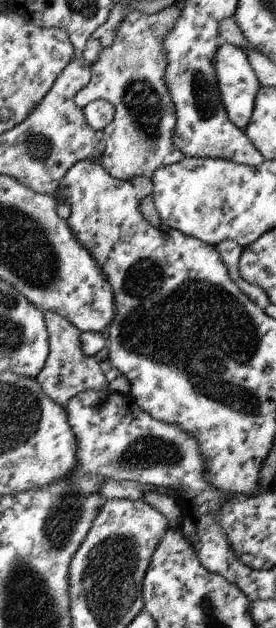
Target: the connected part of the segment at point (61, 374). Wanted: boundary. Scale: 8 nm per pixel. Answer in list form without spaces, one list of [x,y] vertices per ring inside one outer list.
[[[44,311],[43,313],[47,323],[50,354],[44,363],[43,370],[35,376],[35,379],[42,386],[47,397],[63,407],[68,399],[83,390],[106,391],[106,380],[104,380],[104,374],[100,372],[98,364],[94,362],[92,357],[83,354],[82,342],[79,340],[82,333],[79,329],[58,313],[52,311]]]

